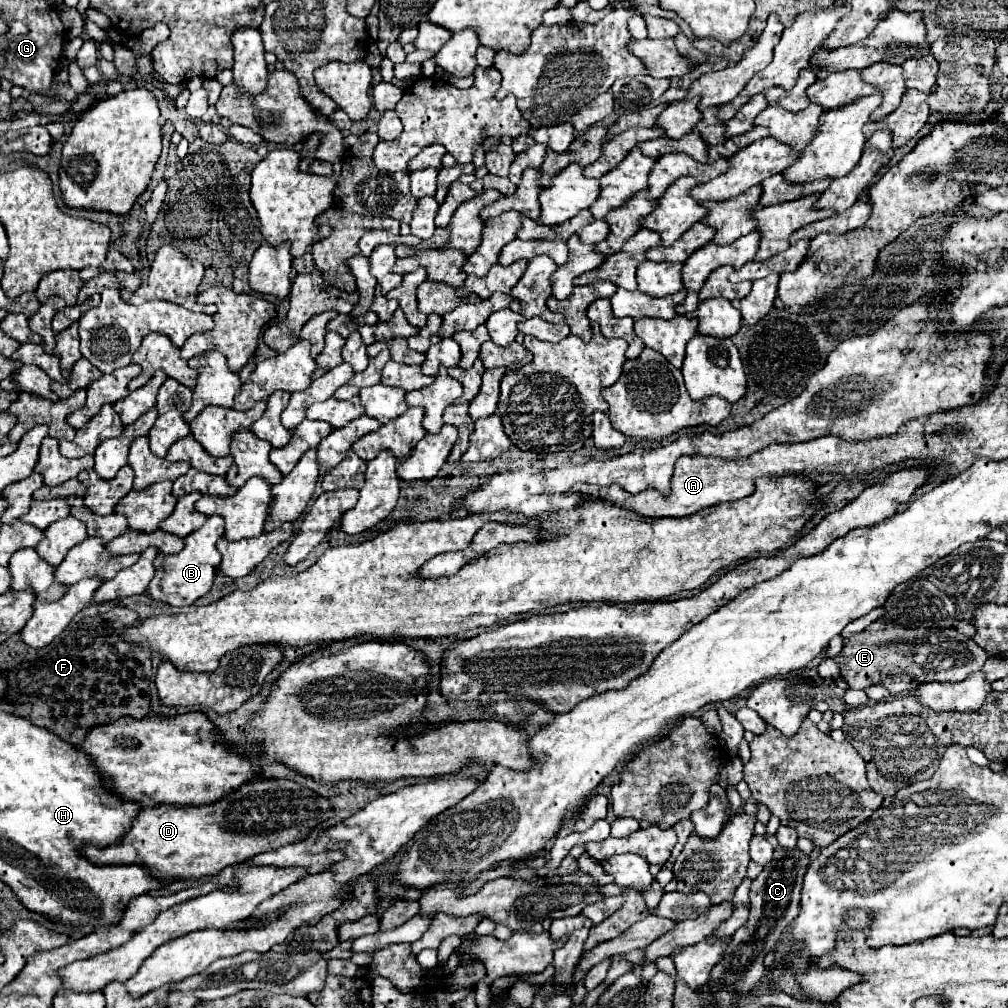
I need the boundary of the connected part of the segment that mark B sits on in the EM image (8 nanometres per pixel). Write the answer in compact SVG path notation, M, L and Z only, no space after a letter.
M214 515L208 517L208 521L194 531L190 537L184 539L184 549L176 555L162 555L158 553L154 559L156 575L148 585L148 595L156 601L174 605L174 607L188 607L192 605L198 597L206 595L212 587L214 575L216 575L216 565L220 563L220 553L216 549L216 541L224 535L224 523L222 517Z

